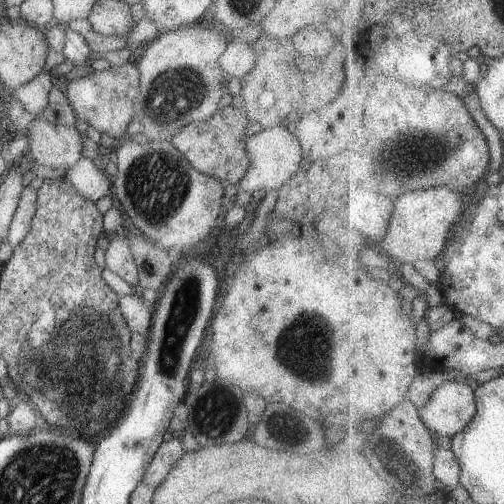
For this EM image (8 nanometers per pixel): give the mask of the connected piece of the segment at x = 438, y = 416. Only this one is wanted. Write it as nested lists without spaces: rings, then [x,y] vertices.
[[[444,381],[419,410],[423,423],[435,437],[453,438],[476,418],[476,396],[467,383]]]

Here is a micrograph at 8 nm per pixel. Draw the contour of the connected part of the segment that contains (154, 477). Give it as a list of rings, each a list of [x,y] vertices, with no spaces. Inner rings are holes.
[[[169,436],[154,453],[149,467],[145,470],[141,483],[146,486],[157,488],[173,469],[173,466],[183,457],[181,442]]]

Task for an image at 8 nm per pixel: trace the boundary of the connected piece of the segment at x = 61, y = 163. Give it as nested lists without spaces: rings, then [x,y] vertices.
[[[36,115],[26,130],[27,153],[39,165],[67,170],[79,158],[83,148],[75,128],[55,125]]]

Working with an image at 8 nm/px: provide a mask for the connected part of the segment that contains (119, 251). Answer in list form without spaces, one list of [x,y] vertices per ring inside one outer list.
[[[120,233],[107,237],[104,242],[105,266],[110,272],[125,280],[129,287],[133,287],[138,284],[138,275],[128,248],[126,233]]]

